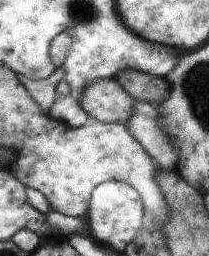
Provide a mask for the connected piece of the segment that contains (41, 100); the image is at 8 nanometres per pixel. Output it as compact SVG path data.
M55 67L54 72L47 79L34 80L18 73L18 80L30 94L30 97L42 108L46 114L51 114L51 106L56 101L56 86L64 79L65 68Z

